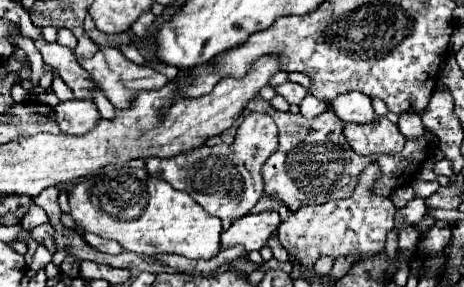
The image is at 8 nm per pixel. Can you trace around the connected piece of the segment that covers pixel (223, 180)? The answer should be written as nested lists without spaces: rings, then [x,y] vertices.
[[[248,114],[238,128],[232,144],[202,146],[176,158],[146,160],[148,174],[170,182],[178,190],[186,190],[208,214],[220,220],[238,220],[248,214],[264,194],[262,166],[270,154],[278,150],[278,128],[268,114]]]

